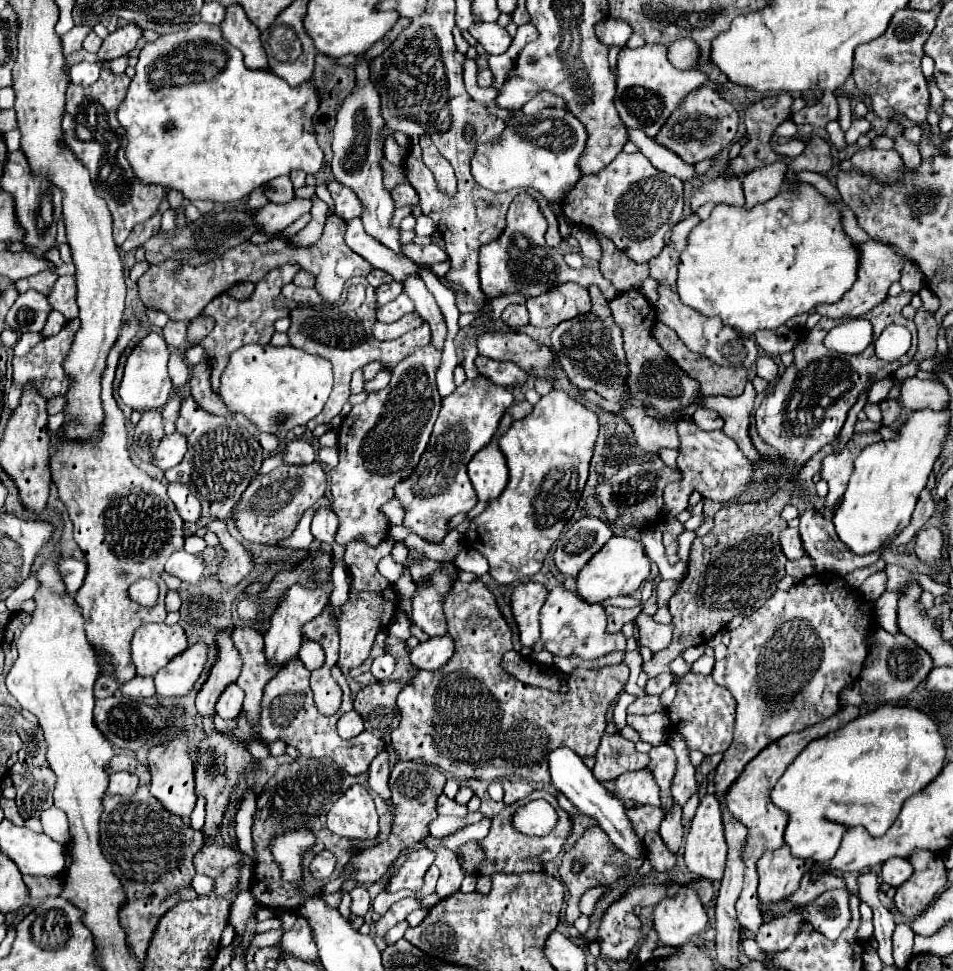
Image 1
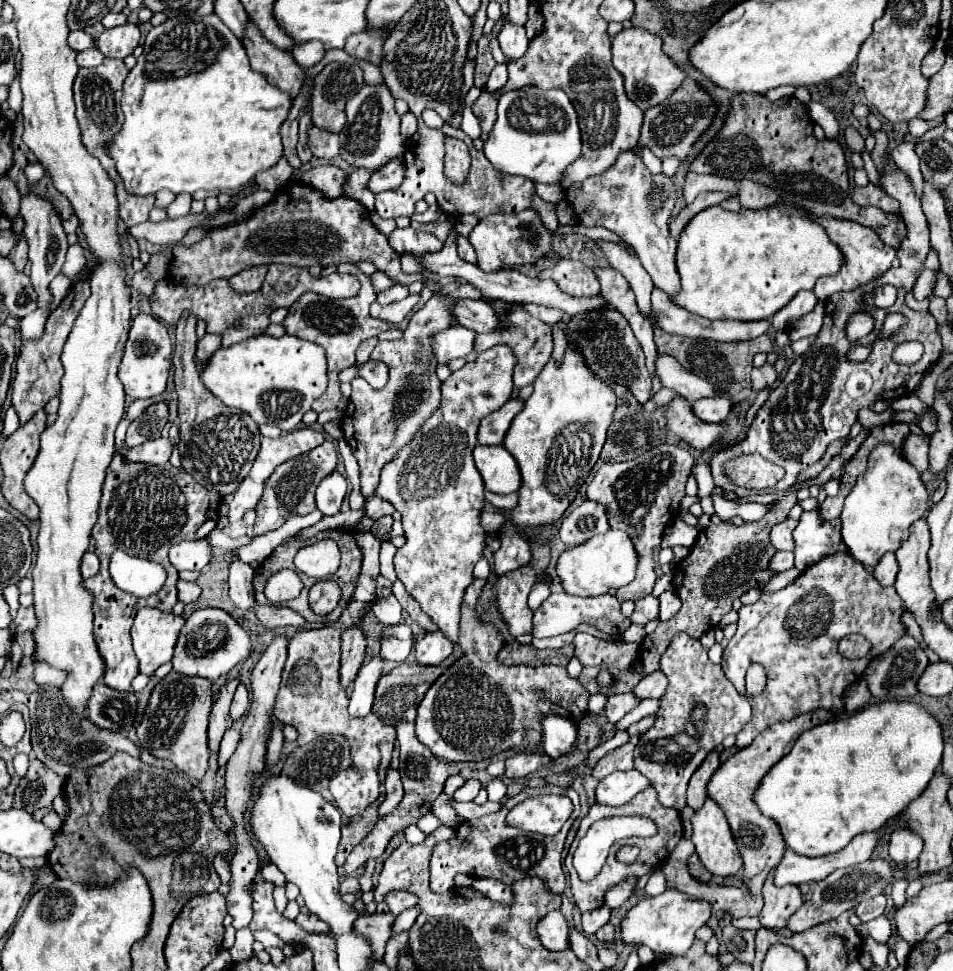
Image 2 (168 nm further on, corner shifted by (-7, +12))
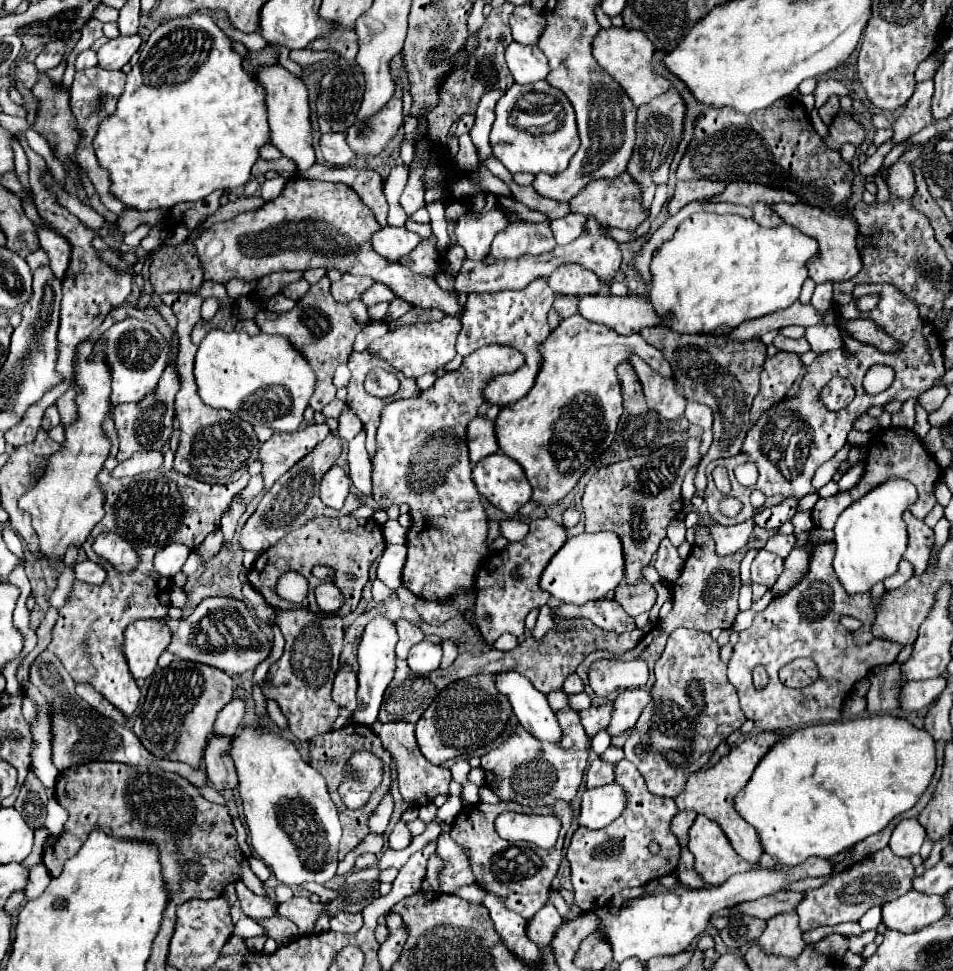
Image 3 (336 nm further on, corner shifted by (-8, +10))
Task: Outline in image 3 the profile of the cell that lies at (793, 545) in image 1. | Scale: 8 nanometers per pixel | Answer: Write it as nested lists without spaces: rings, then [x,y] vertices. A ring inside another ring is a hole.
[[[777,533],[777,535],[773,535],[767,541],[765,549],[771,551],[771,553],[777,553],[779,557],[785,559],[789,555],[789,551],[793,549],[793,545],[795,545],[795,535],[781,535],[781,533]]]

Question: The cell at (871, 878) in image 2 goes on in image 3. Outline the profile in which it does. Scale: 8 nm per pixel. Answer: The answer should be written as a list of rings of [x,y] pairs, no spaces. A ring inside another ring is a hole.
[[[885,847],[883,851],[869,855],[863,861],[853,863],[837,877],[831,877],[817,889],[807,889],[803,893],[801,903],[797,905],[799,927],[801,931],[815,929],[821,925],[839,925],[843,921],[859,921],[859,917],[873,905],[883,907],[885,903],[901,897],[911,889],[911,879],[915,877],[915,869],[909,859],[901,859]]]

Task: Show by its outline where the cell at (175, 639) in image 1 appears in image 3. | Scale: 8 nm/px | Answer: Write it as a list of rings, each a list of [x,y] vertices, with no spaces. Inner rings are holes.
[[[139,619],[125,631],[125,657],[135,679],[151,677],[157,659],[171,643],[171,629],[161,619]]]

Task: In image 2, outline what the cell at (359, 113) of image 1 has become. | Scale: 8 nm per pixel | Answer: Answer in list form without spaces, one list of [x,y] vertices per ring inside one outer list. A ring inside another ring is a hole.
[[[364,85],[356,97],[346,105],[346,127],[340,131],[340,157],[356,167],[368,167],[378,171],[390,159],[404,153],[404,141],[400,137],[400,115],[394,109],[394,97],[388,87]]]

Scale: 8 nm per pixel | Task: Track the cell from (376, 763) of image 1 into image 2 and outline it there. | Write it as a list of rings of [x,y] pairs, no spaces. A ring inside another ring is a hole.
[[[388,771],[386,775],[386,797],[378,807],[378,815],[386,817],[402,801],[402,781],[398,771]]]

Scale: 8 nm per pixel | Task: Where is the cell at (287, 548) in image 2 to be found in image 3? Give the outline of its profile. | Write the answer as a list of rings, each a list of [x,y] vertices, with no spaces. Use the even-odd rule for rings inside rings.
[[[339,517],[339,519],[311,519],[303,527],[291,531],[283,539],[279,539],[269,551],[261,553],[253,567],[247,573],[249,583],[265,597],[265,601],[275,607],[275,609],[291,609],[291,603],[279,599],[271,587],[265,587],[265,575],[281,575],[283,569],[294,570],[301,575],[305,575],[309,582],[307,595],[307,609],[315,609],[314,590],[320,581],[311,573],[313,565],[327,565],[335,569],[335,583],[341,589],[341,593],[347,599],[347,605],[341,607],[339,615],[343,617],[345,613],[351,613],[355,609],[355,603],[361,599],[361,591],[367,583],[369,577],[369,567],[371,563],[383,553],[385,541],[381,535],[381,527],[373,519],[355,519],[355,517]]]

